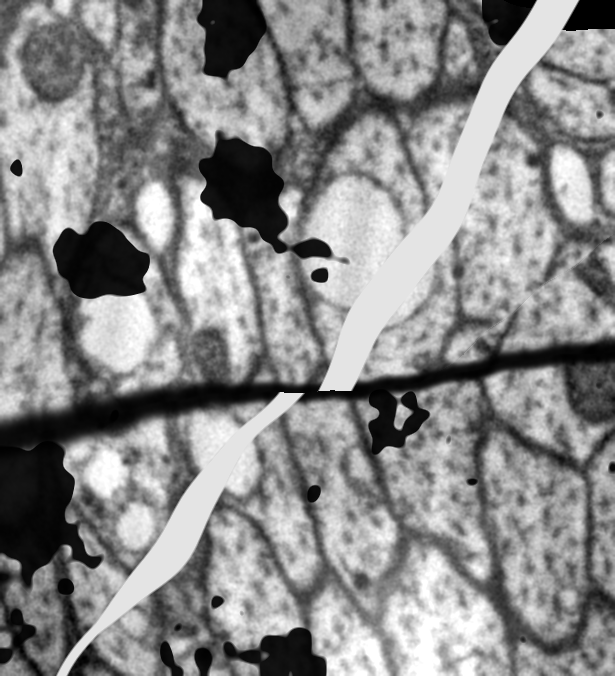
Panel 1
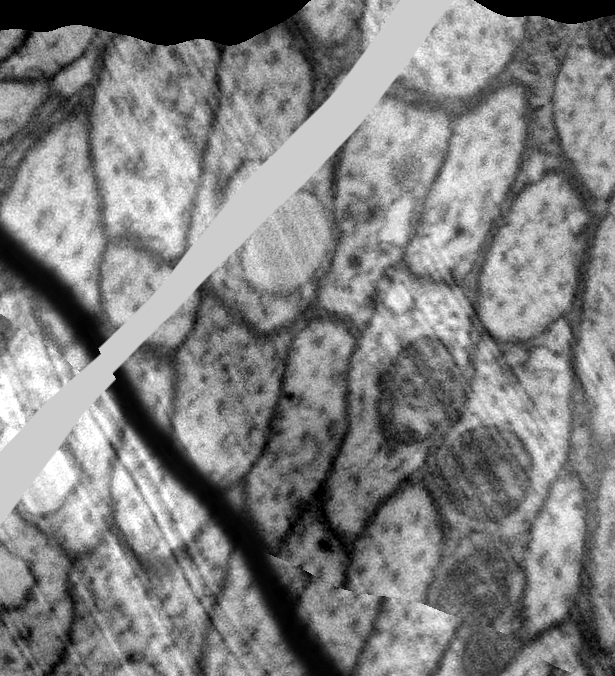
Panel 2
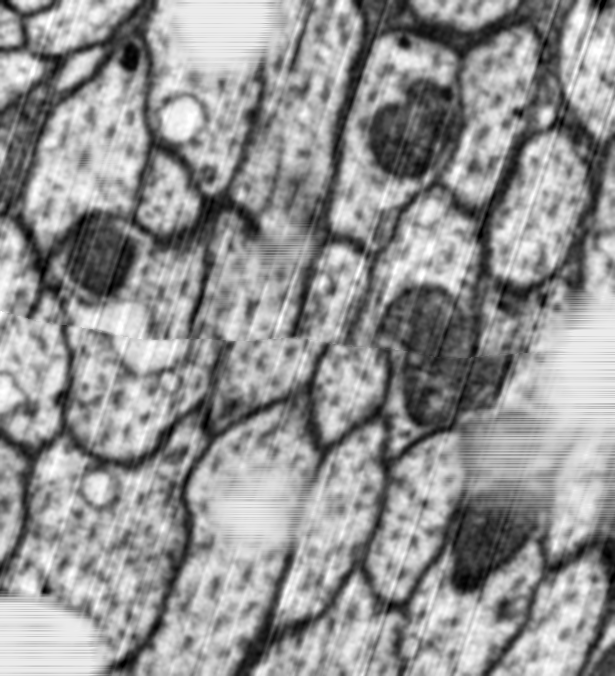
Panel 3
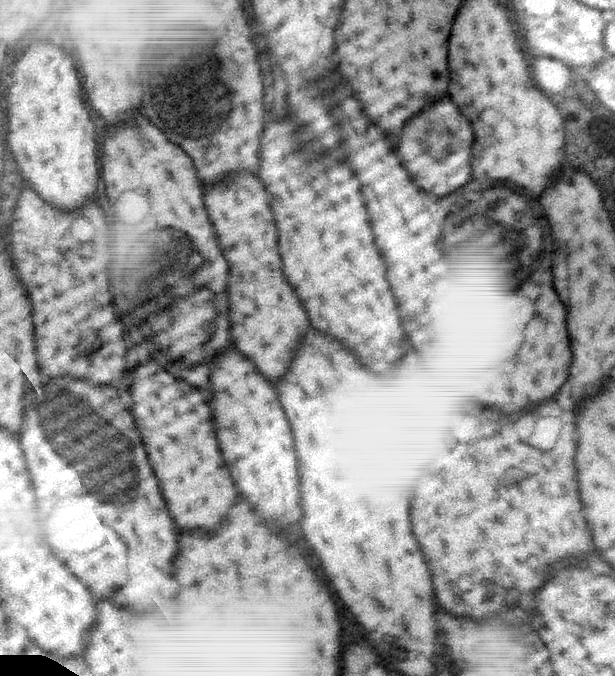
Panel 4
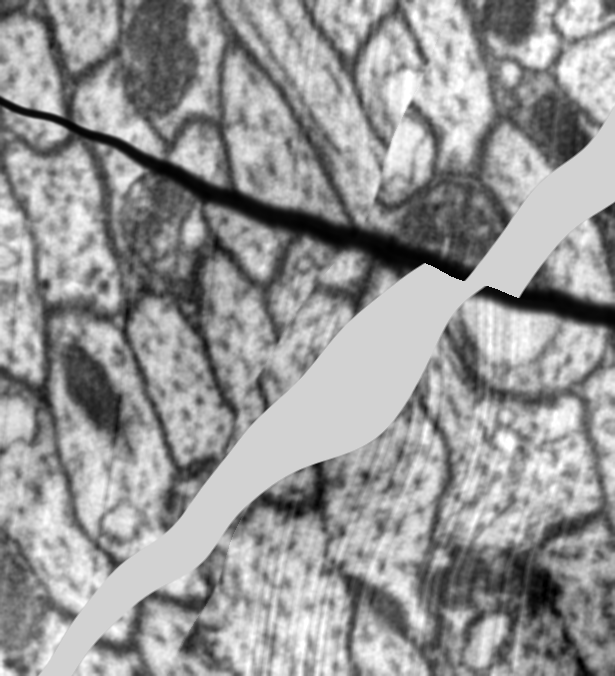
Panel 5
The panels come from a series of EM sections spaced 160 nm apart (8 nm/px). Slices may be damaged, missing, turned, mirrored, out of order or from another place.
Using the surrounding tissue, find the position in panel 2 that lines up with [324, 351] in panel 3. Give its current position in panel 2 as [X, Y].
[286, 396]

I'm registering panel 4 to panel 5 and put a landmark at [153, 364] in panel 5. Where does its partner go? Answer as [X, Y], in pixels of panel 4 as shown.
[142, 398]

